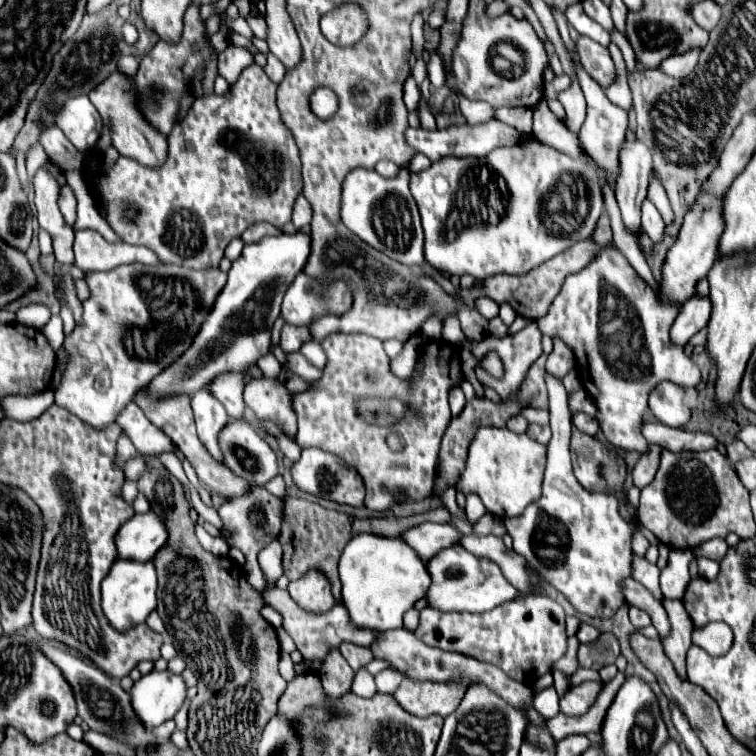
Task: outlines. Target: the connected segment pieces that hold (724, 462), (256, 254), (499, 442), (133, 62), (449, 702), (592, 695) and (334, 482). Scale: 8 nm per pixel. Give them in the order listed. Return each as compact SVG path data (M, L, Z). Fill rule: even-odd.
M662 449L656 477L650 485L642 489L640 505L638 505L638 521L646 525L670 549L694 549L708 539L726 537L728 533L736 533L740 539L750 539L754 537L754 519L748 497L750 493L748 489L740 487L740 479L734 465L718 449L708 449L698 453L692 451L672 453Z
M280 233L276 237L264 237L258 243L246 245L242 255L232 263L228 281L208 311L200 331L190 347L178 357L176 363L156 375L146 391L152 397L172 397L178 393L196 393L206 389L218 375L242 373L258 363L260 357L270 353L272 323L280 315L282 297L302 271L306 257L310 255L310 237L306 233Z
M482 427L470 445L466 471L456 487L462 489L464 495L478 493L486 511L498 519L502 519L502 511L506 517L518 517L530 501L540 497L544 465L546 447L528 435L516 435L506 427Z
M124 55L124 57L120 57L118 59L118 63L116 63L116 71L120 71L120 73L124 73L124 75L128 75L130 79L134 77L134 73L136 73L136 69L138 69L138 57L134 57L134 55Z
M404 679L396 689L394 697L398 703L416 717L428 715L450 715L464 697L464 685L446 681L446 683L414 683Z
M584 681L576 687L572 687L560 701L560 707L568 715L582 715L590 709L590 705L596 701L596 695L604 683L594 683L594 681Z
M308 447L302 451L302 457L292 465L292 479L298 485L298 489L330 499L336 503L346 503L352 507L364 507L364 497L366 497L366 487L362 477L354 467L350 467L346 461L342 461L338 455L318 449L318 447Z

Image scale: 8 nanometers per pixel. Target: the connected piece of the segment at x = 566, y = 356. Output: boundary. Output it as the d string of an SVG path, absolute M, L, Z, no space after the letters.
M552 337L552 341L554 341L554 349L548 355L546 371L554 373L556 377L564 377L574 367L574 357L572 357L572 351L568 349L568 345L560 337Z

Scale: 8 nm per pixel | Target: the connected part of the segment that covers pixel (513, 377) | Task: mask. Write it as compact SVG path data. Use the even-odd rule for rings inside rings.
M530 323L528 327L524 327L524 329L518 331L516 335L504 335L504 339L494 337L494 335L486 335L482 341L474 341L474 339L472 339L472 341L470 341L470 351L472 351L472 355L474 355L476 359L482 359L488 351L496 351L496 353L500 355L502 363L504 363L504 377L502 377L502 379L490 377L480 365L476 365L476 367L474 367L474 373L476 373L478 381L480 381L482 385L486 385L486 387L492 387L502 399L508 399L508 397L516 395L518 389L520 389L520 385L522 385L524 379L526 379L526 373L528 373L530 365L542 355L542 343L540 343L540 339L542 339L542 333L538 331L536 323Z

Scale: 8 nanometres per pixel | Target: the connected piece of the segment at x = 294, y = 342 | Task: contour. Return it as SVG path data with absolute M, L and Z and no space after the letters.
M284 325L282 329L282 339L280 339L280 345L286 353L292 353L292 351L298 351L302 343L310 341L310 333L306 327L294 327L294 325Z

